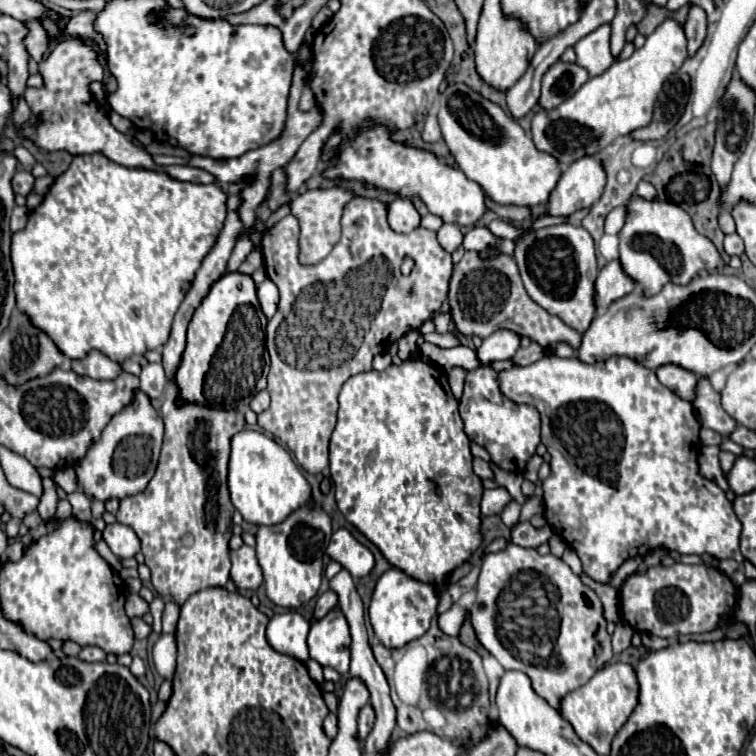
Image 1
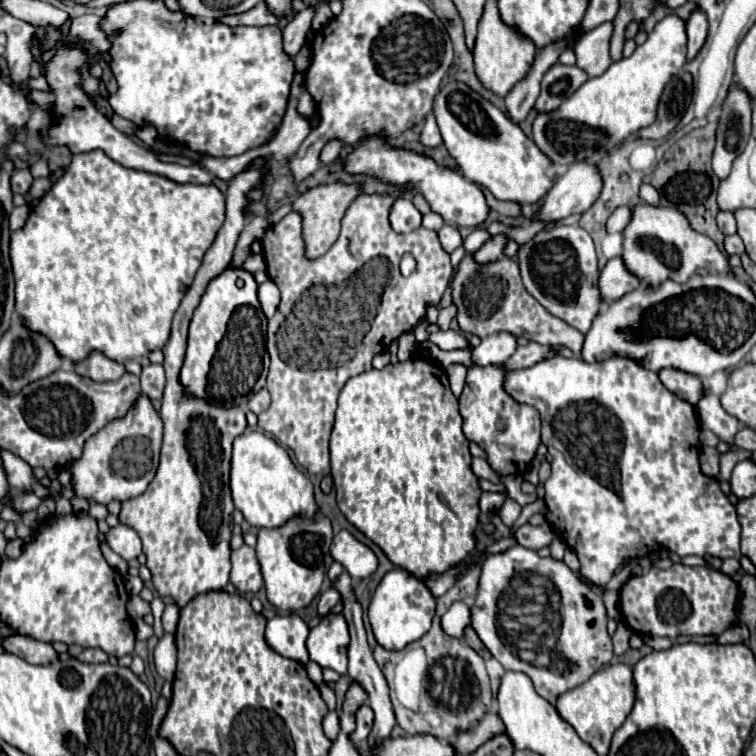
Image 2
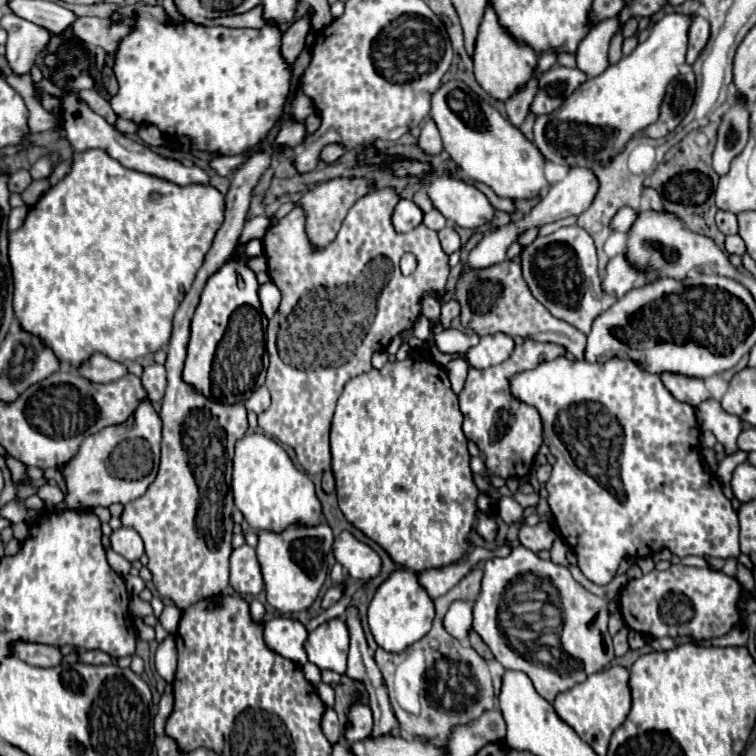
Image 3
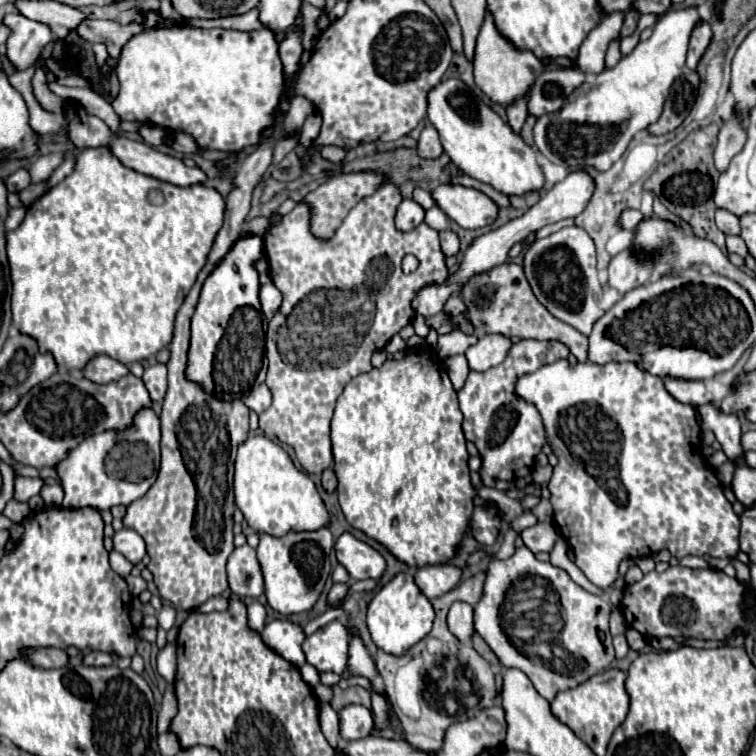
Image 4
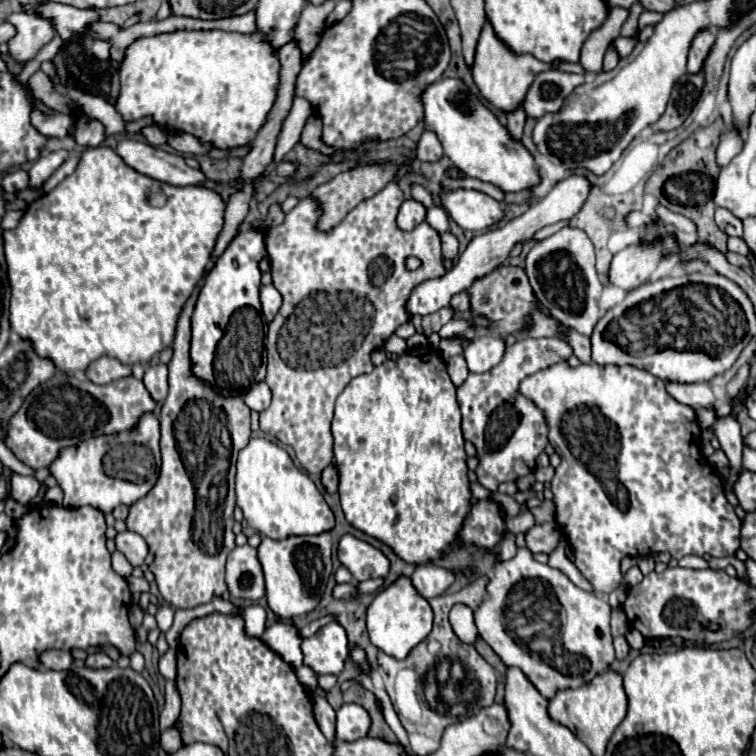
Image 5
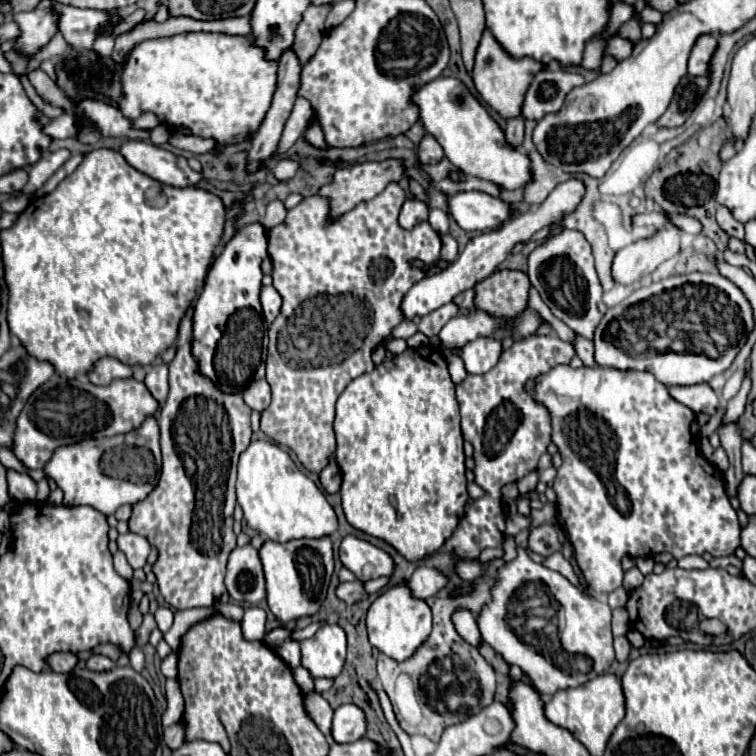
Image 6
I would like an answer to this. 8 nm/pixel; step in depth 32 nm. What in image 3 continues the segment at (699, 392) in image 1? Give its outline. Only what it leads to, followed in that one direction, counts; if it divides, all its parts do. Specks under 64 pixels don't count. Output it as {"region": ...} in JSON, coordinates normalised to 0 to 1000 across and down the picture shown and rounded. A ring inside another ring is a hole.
{"region":[[[947,526],[931,529],[931,534],[926,534],[921,540],[921,545],[923,545],[926,566],[944,571],[950,585],[955,585],[960,590],[960,601],[976,595],[974,579],[976,579],[981,563],[979,563],[979,556],[974,550],[958,545]]]}

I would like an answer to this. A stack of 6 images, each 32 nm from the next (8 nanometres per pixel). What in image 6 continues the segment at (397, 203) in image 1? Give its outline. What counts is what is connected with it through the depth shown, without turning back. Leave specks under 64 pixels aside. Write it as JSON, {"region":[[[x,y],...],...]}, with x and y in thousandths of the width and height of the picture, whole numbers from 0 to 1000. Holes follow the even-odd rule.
{"region":[[[537,265],[532,278],[529,278],[529,286],[526,286],[526,296],[534,302],[534,304],[545,304],[550,296],[561,294],[566,288],[566,272],[556,265]]]}

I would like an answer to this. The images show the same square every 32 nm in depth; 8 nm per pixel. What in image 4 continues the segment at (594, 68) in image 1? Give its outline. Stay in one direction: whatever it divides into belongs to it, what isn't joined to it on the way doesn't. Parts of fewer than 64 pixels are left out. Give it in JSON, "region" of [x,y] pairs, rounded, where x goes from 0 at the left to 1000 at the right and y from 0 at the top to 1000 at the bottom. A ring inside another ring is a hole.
{"region":[[[812,16],[775,48],[775,53],[767,61],[762,85],[772,98],[794,98],[802,90],[802,66],[807,53],[812,53],[820,45],[820,34],[825,29],[825,16]]]}

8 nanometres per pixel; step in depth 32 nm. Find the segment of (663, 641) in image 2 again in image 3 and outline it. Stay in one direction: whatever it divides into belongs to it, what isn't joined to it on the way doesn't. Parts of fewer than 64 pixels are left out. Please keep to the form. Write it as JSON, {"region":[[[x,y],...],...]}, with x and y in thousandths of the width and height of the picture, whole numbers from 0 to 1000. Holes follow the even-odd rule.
{"region":[[[886,843],[857,844],[856,851],[860,852],[868,861],[880,861],[894,856],[893,848]]]}

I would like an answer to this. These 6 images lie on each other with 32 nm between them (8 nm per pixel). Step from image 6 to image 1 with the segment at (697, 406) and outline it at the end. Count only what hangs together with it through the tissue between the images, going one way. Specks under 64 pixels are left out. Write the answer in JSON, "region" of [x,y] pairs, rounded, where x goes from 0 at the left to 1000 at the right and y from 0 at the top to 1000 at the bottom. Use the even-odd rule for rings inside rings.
{"region":[[[878,481],[868,487],[868,497],[878,511],[884,511],[899,526],[907,526],[907,529],[918,526],[918,511],[923,503],[918,492],[910,492],[907,487],[899,487],[894,481]]]}

